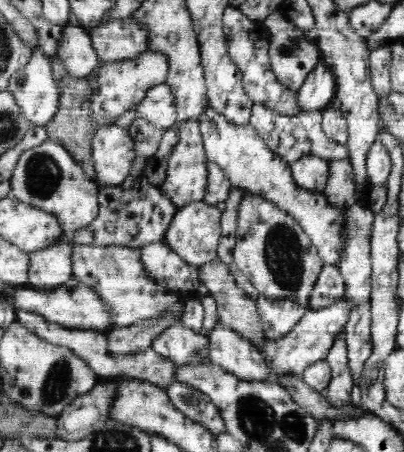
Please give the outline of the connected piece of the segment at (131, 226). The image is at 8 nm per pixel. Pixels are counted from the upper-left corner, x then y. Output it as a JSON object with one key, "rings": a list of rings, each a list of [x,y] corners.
{"rings":[[[143,175],[136,179],[128,176],[121,186],[99,189],[97,217],[89,225],[74,231],[71,237],[75,244],[140,249],[164,239],[167,226],[177,210],[178,207]]]}

